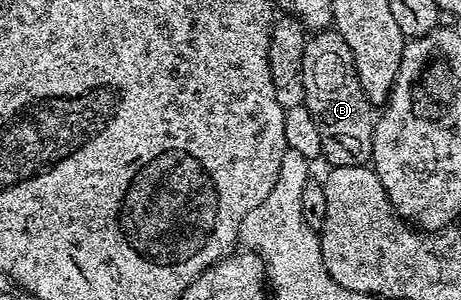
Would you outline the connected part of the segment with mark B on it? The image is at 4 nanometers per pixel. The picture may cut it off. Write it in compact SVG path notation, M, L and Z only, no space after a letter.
M325 29L308 35L308 44L302 53L302 69L298 87L304 90L302 103L308 107L310 116L318 127L321 138L321 156L329 159L332 167L363 167L371 164L374 137L374 104L366 97L362 89L362 81L358 81L358 69L354 65L354 53L350 53L350 45L342 41L340 34L334 29Z

